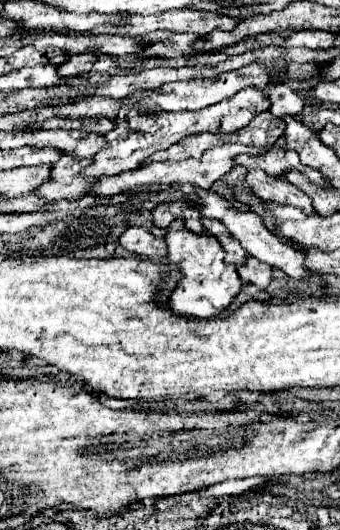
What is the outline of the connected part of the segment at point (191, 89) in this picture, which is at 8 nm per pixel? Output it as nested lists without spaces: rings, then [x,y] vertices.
[[[250,64],[244,66],[240,70],[234,72],[226,72],[220,74],[214,80],[188,80],[188,82],[172,82],[172,84],[164,84],[156,90],[150,92],[150,96],[160,104],[162,110],[170,110],[170,112],[180,112],[180,110],[200,110],[212,104],[218,104],[220,100],[226,100],[234,94],[238,94],[240,90],[248,88],[248,86],[256,86],[256,88],[264,88],[268,86],[272,76],[272,70],[266,64]]]

